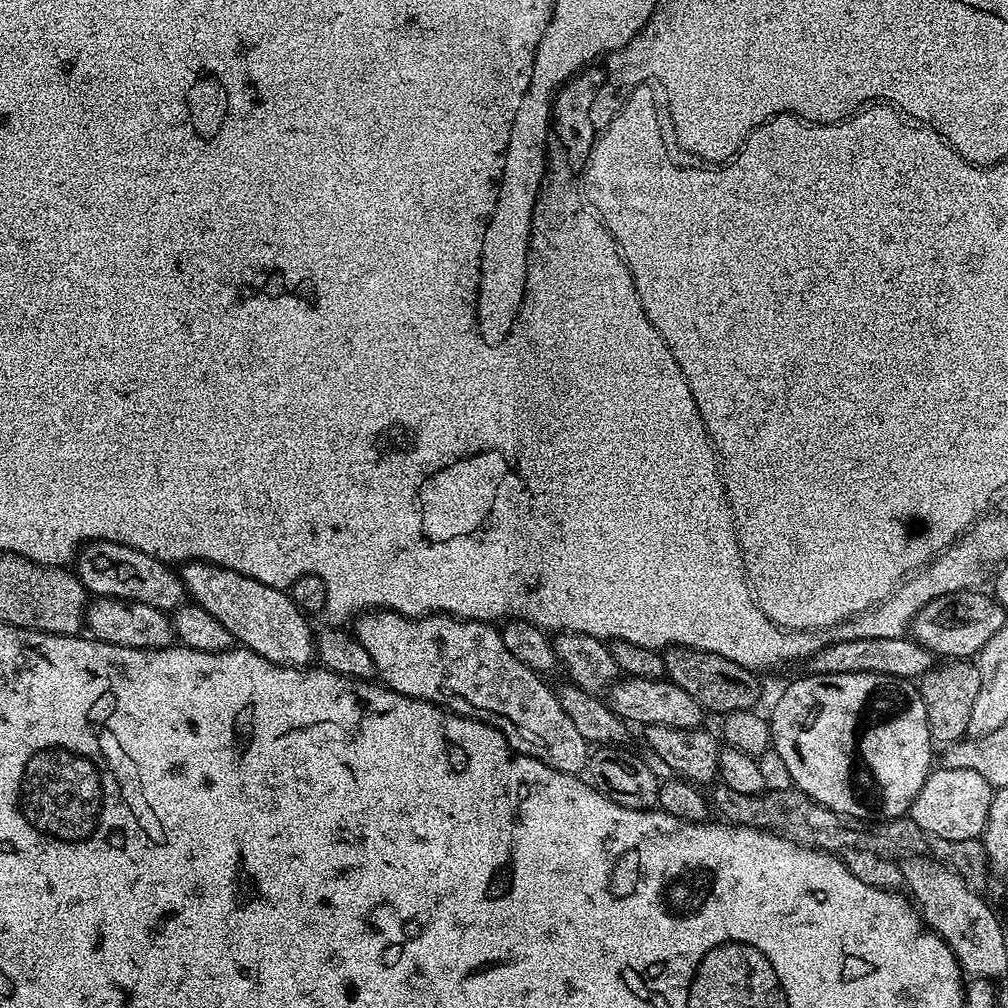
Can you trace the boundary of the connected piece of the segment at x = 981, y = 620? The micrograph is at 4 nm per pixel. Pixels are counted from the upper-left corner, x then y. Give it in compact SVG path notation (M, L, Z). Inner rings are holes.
M969 590L934 598L922 606L913 618L911 639L936 658L975 657L1006 622L1005 609L995 599L988 597L987 600L982 593L980 590Z

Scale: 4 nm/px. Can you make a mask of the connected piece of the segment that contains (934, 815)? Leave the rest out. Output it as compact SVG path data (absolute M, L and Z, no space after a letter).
M937 767L929 771L924 785L917 790L910 805L910 816L924 831L950 840L974 839L988 825L993 785L983 771L975 768Z

